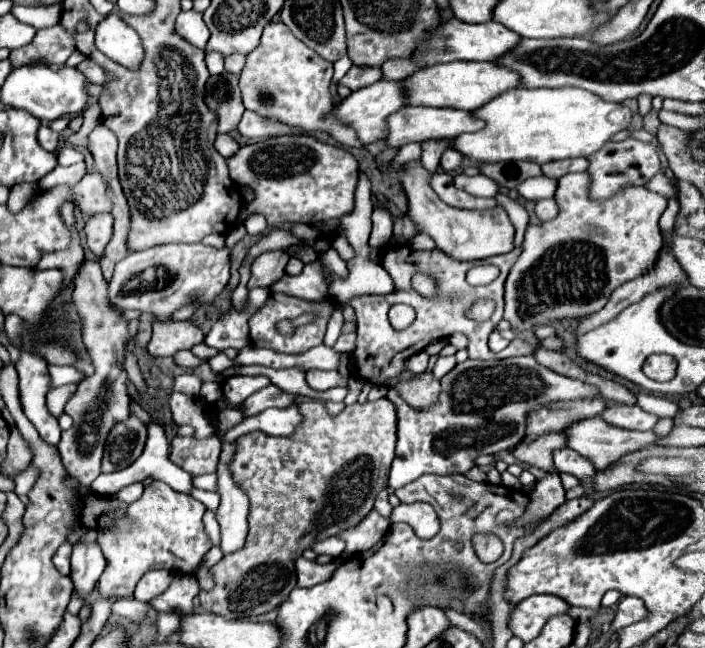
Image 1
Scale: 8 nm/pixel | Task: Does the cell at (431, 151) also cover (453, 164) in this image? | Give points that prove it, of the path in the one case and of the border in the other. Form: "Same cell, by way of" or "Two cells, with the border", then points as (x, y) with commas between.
Two cells, with the border (439, 166), (442, 154), (444, 154), (444, 152), (448, 150), (448, 148), (452, 147)

